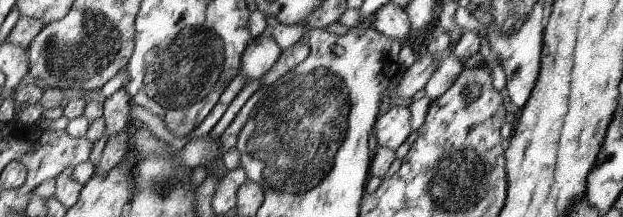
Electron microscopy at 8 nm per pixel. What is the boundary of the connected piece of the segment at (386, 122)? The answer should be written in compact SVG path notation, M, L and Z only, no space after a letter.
M408 107L389 108L373 128L375 146L383 146L395 152L412 132L411 119L412 114Z

